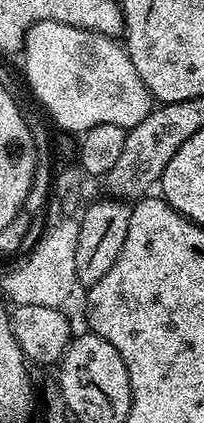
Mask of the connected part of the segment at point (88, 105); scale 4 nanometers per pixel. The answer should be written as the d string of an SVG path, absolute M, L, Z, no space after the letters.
M42 20L32 26L21 49L23 72L31 92L67 132L82 134L93 126L137 126L152 110L151 92L141 82L126 47L118 39L77 26Z

